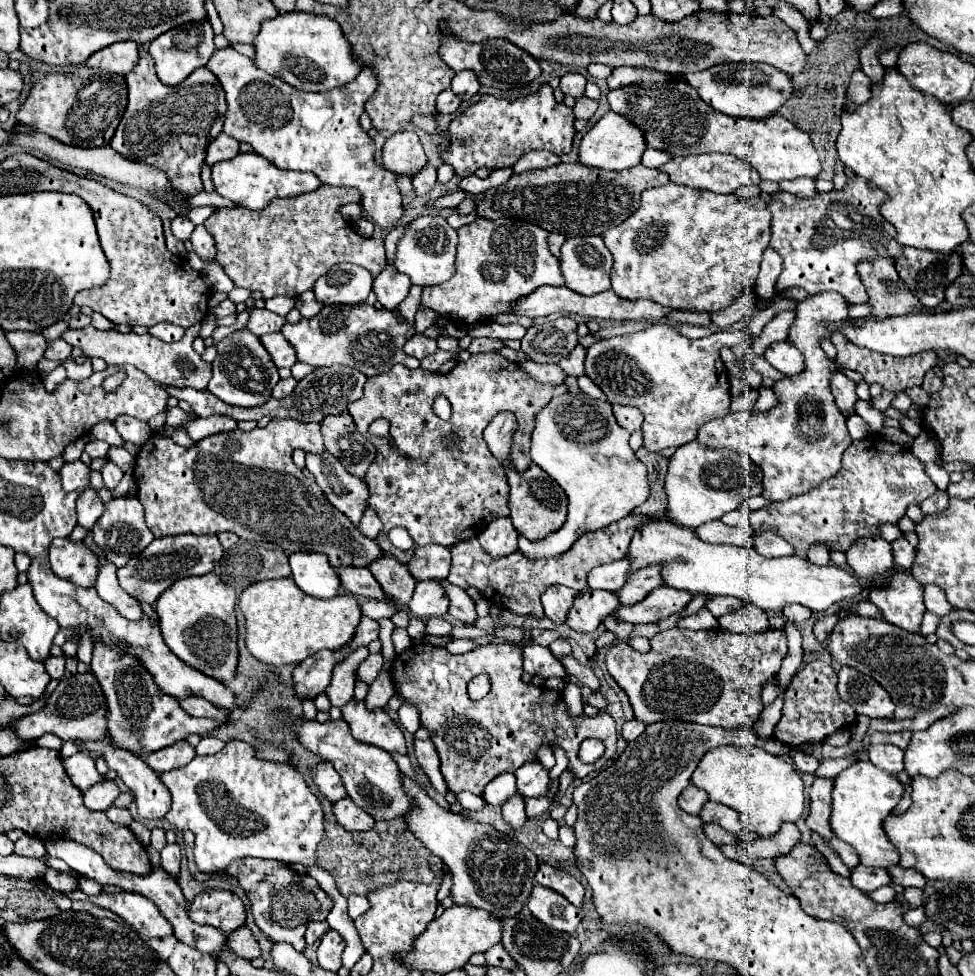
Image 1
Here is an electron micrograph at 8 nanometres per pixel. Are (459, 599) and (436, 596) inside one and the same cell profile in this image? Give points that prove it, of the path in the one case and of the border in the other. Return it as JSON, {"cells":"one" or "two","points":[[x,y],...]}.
{"cells":"two","points":[[440,582],[444,586],[444,589],[446,590],[446,595],[449,597],[450,600],[448,615]]}

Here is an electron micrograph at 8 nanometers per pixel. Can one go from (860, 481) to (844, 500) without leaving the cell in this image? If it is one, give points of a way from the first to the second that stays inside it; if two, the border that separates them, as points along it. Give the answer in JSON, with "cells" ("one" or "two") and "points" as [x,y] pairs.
{"cells":"one","points":[[855,499]]}

